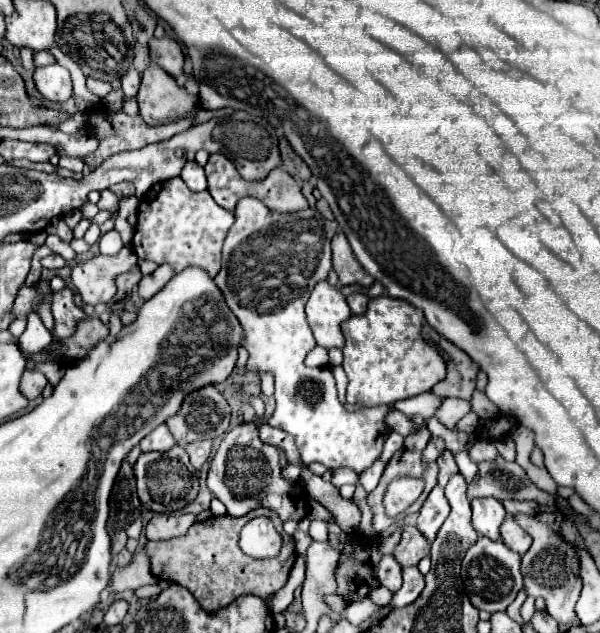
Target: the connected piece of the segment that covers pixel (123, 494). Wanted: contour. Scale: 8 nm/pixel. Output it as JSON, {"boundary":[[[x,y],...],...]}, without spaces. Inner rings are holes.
{"boundary":[[[124,459],[120,473],[116,477],[112,497],[110,497],[110,519],[108,519],[108,533],[112,539],[112,553],[118,553],[126,547],[128,535],[126,527],[140,517],[142,505],[136,495],[136,479],[134,479],[134,469]]]}

